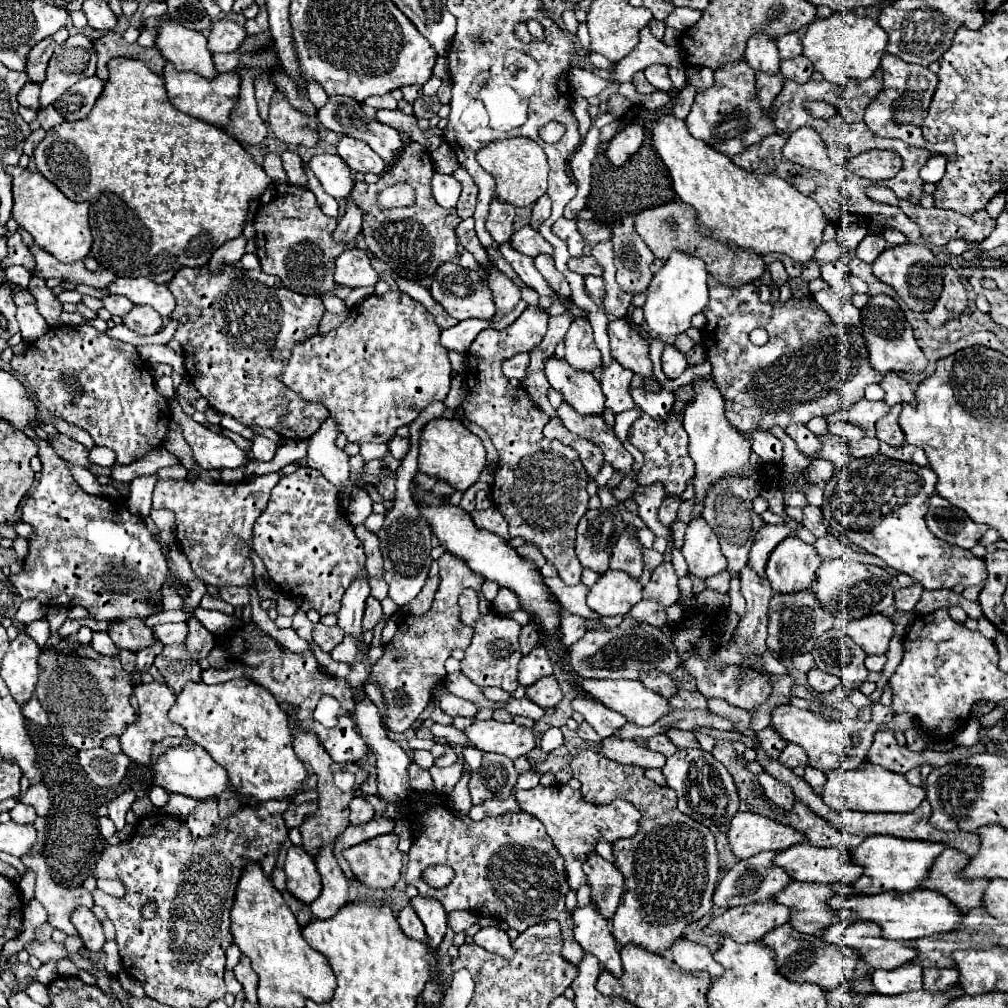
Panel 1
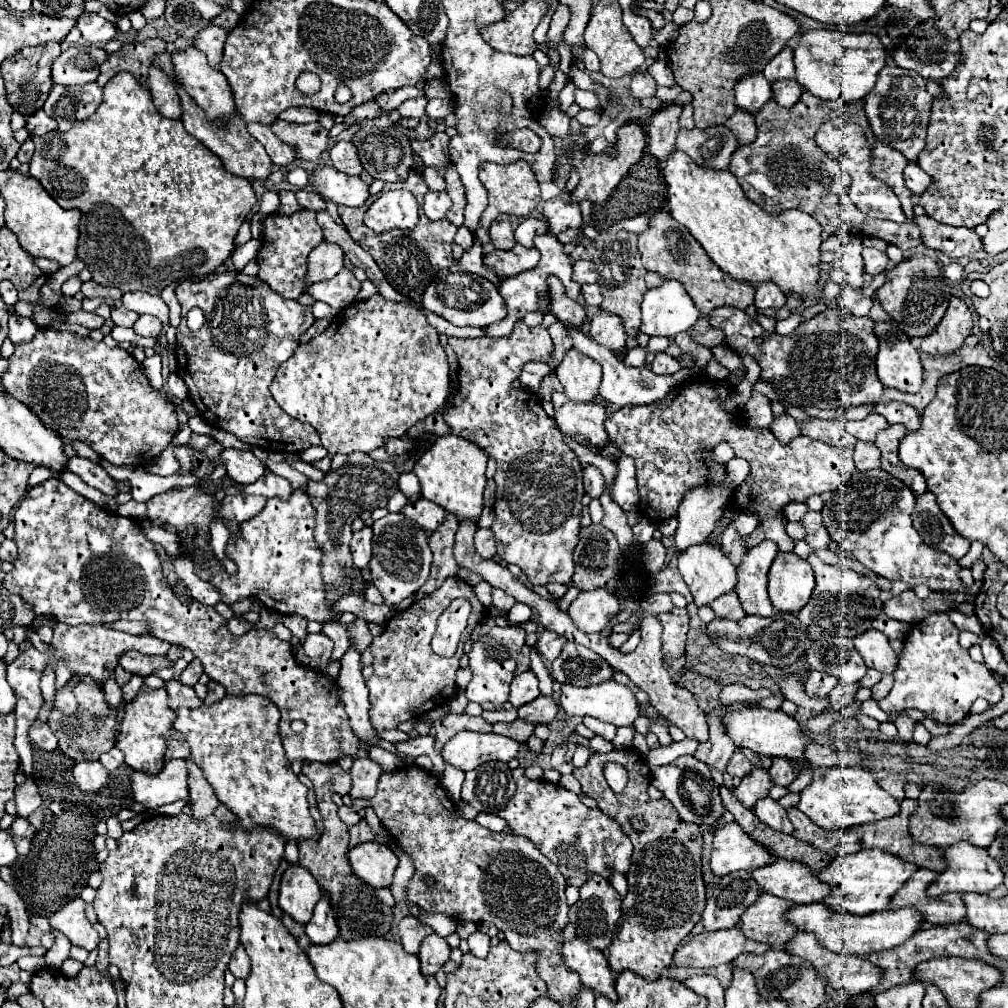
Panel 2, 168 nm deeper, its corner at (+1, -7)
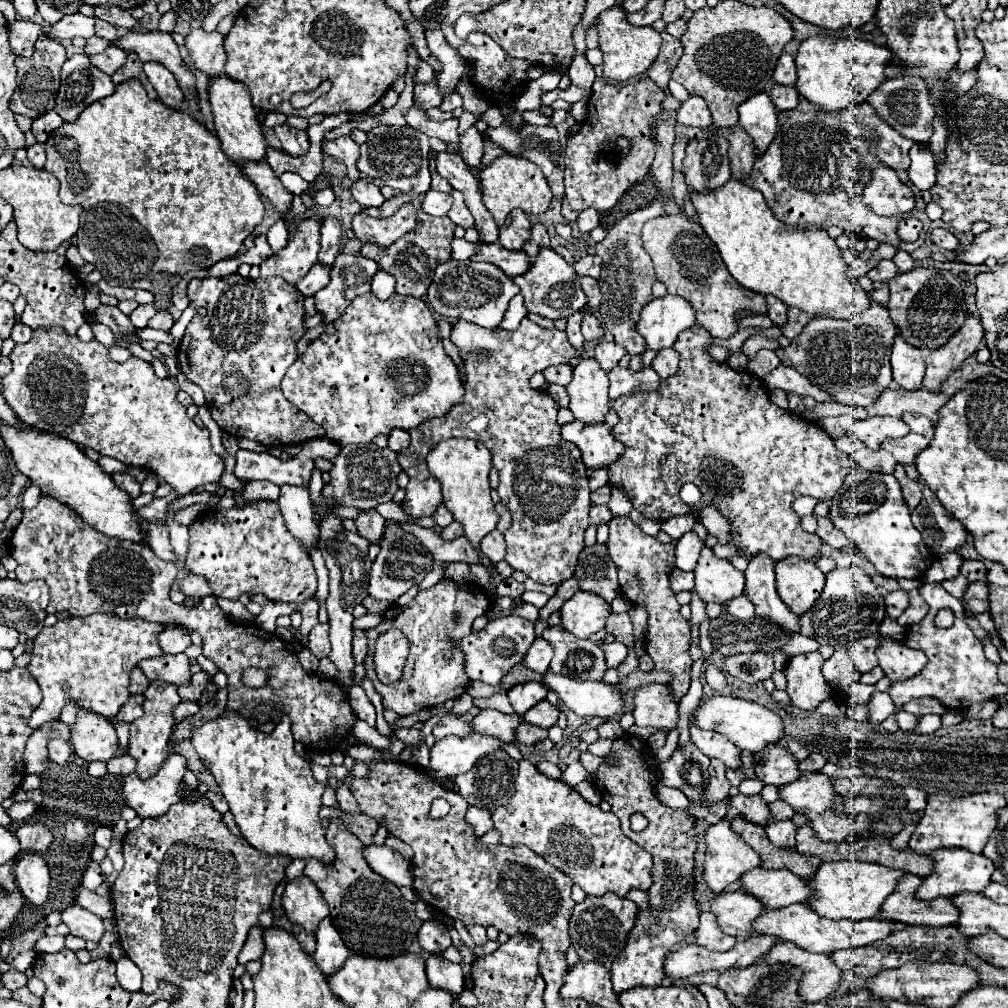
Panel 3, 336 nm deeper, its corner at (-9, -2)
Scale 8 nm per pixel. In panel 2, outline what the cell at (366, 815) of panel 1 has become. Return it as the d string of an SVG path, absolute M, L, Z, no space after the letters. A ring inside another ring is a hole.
M345 805L339 807L339 817L341 817L341 821L343 821L345 825L349 825L349 827L351 827L351 825L357 825L357 823L361 821L359 815L357 815L351 807L345 807Z

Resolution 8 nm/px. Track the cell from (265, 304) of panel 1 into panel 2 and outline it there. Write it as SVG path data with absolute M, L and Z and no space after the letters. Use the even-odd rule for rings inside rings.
M237 271L213 273L203 281L181 281L175 293L183 307L175 347L177 375L185 381L189 389L189 399L197 407L199 415L215 429L233 433L239 441L261 447L265 451L301 453L307 447L319 445L319 435L315 433L315 429L307 423L289 417L269 393L269 385L279 365L293 355L293 351L299 347L299 335L305 333L315 321L311 307L303 307L297 301L289 301L277 295L259 277L247 277ZM191 307L199 307L205 313L205 325L199 331L191 331L187 327L187 311Z

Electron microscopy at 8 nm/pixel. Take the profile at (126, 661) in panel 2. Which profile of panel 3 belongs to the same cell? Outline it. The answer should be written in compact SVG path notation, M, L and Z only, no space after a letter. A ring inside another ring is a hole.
M185 654L175 656L157 656L157 658L145 658L137 664L141 672L149 680L163 680L169 684L185 684L189 682L189 658Z

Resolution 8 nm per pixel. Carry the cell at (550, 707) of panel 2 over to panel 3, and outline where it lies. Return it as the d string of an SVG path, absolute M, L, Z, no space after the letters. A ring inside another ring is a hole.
M541 700L539 704L535 704L533 708L527 710L523 720L529 724L535 724L535 726L541 726L541 728L551 728L559 720L559 708L547 700Z

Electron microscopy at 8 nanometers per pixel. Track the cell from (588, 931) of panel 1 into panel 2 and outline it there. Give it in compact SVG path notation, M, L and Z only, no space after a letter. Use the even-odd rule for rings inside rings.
M573 939L561 949L563 963L571 973L577 973L583 987L589 987L595 995L605 995L613 1003L617 999L613 971L607 965L603 953L595 951L587 941Z

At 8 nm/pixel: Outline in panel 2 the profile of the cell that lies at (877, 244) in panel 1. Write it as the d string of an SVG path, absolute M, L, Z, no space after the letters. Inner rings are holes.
M873 247L863 251L863 259L865 259L865 273L869 273L869 275L879 275L879 273L887 271L887 267L889 267L889 257L883 251L877 251Z

